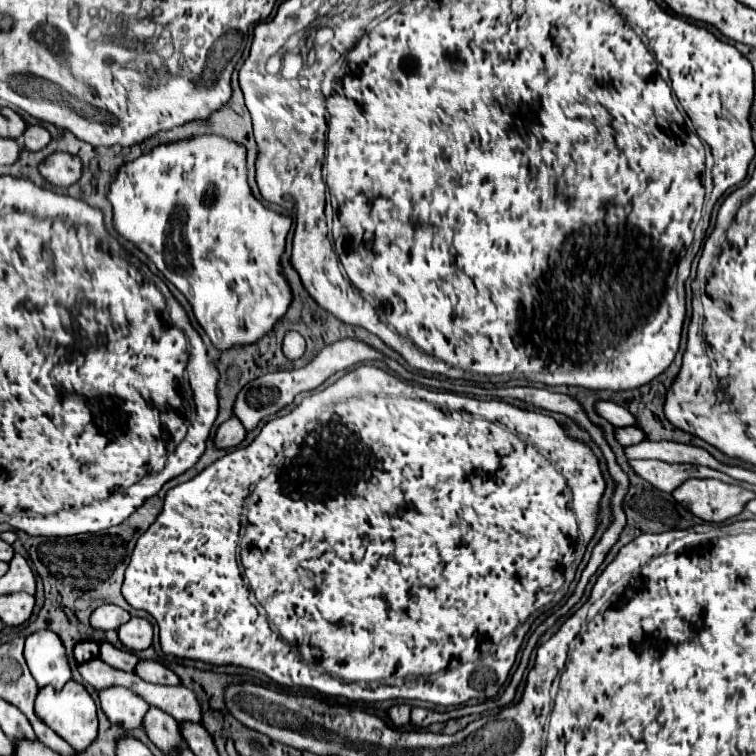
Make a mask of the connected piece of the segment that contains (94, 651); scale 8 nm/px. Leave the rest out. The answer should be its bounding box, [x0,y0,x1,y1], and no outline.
[74,639,98,663]

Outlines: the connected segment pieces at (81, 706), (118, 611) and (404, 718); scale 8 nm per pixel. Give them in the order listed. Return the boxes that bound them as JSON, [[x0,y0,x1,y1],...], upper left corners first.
[[34,681,98,751],[90,605,130,631],[388,703,412,725]]

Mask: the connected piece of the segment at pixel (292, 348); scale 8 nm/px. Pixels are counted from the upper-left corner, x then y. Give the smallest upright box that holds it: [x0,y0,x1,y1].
[282,331,306,361]

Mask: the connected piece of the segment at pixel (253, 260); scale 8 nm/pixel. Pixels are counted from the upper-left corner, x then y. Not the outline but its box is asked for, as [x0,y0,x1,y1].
[106,135,294,351]

